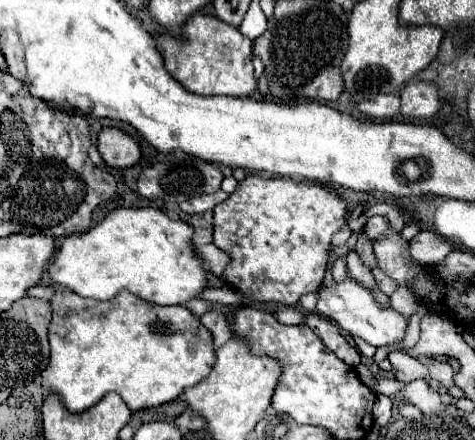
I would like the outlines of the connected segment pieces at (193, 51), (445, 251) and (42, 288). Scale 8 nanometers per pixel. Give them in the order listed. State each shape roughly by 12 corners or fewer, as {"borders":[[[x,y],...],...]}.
{"borders":[[[215,15],[163,33],[165,69],[197,95],[257,89],[251,39]],[[431,231],[409,241],[411,257],[435,267],[451,251],[451,243]],[[35,285],[27,291],[29,297],[47,299],[55,295],[49,285]]]}

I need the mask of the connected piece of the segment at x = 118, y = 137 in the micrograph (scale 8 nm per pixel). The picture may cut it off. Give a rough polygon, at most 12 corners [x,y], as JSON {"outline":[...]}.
{"outline":[[117,127],[97,139],[109,167],[129,169],[141,159],[141,145]]}

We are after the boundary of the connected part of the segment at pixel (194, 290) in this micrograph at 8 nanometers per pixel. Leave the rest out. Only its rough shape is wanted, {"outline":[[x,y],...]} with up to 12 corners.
{"outline":[[115,209],[49,277],[85,299],[185,305],[207,287],[191,225]]}

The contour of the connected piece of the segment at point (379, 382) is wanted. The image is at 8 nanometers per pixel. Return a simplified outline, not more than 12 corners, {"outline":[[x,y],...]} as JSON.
{"outline":[[375,375],[371,391],[375,395],[394,396],[403,387],[397,379]]}

